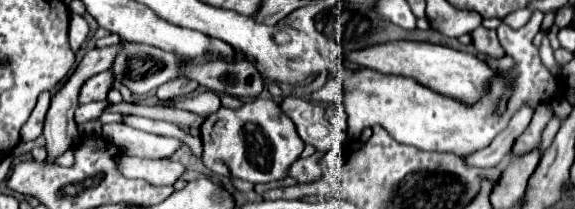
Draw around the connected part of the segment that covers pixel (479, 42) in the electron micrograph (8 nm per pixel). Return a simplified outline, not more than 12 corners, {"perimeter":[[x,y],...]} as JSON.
{"perimeter":[[478,26],[472,32],[474,48],[490,58],[502,58],[504,48],[496,30]]}

